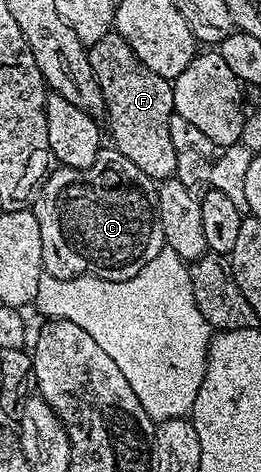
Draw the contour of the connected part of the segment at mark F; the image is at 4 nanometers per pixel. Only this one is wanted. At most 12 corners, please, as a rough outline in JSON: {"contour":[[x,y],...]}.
{"contour":[[113,31],[88,49],[111,144],[159,183],[176,172],[172,81]]}

